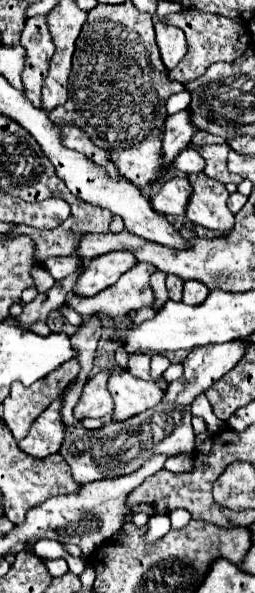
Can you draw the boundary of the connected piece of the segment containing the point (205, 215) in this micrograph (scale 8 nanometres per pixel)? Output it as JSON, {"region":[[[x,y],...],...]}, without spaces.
{"region":[[[195,174],[187,176],[191,186],[193,186],[193,196],[187,204],[185,216],[203,228],[217,230],[217,232],[231,232],[235,218],[231,210],[227,208],[227,198],[229,192],[225,190],[223,184],[217,180],[211,180],[207,174]]]}

